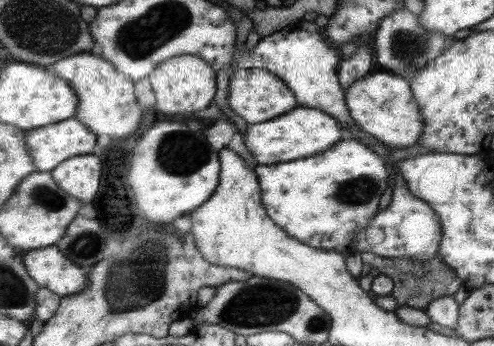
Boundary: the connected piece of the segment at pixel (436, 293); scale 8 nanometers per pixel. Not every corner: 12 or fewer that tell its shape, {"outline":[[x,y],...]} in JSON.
{"outline":[[360,253],[367,270],[394,280],[398,305],[452,296],[461,280],[441,258]]}

